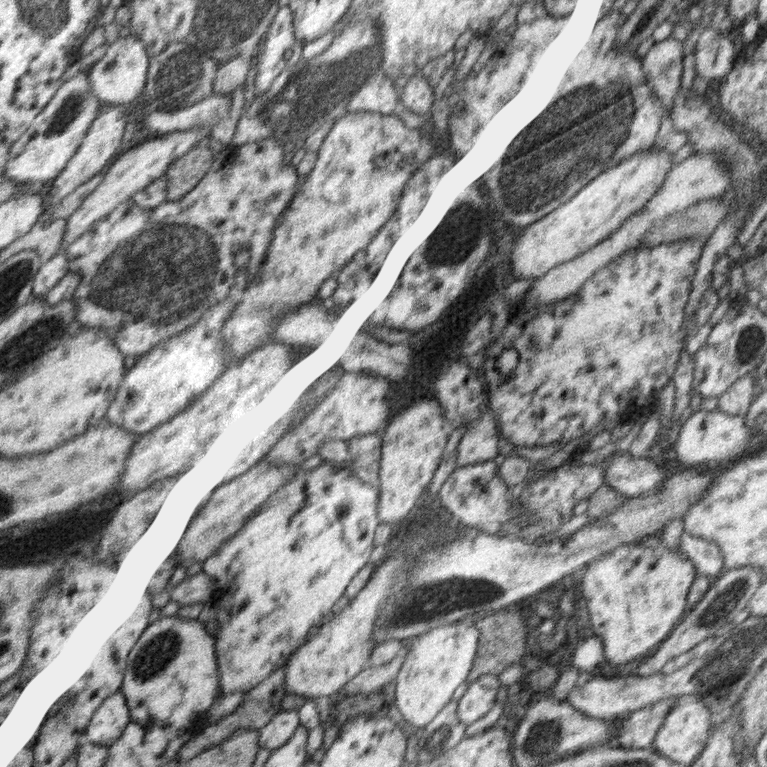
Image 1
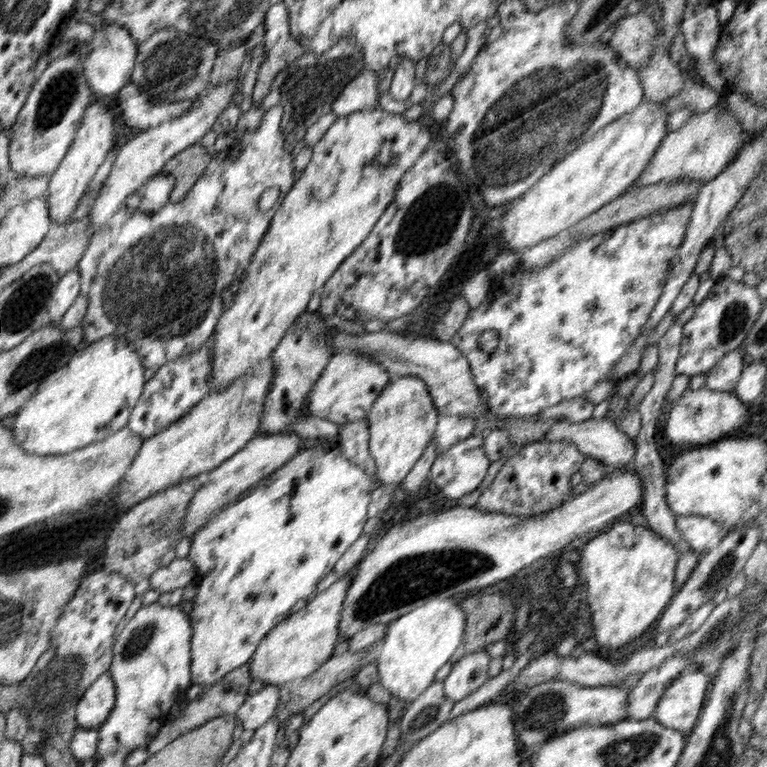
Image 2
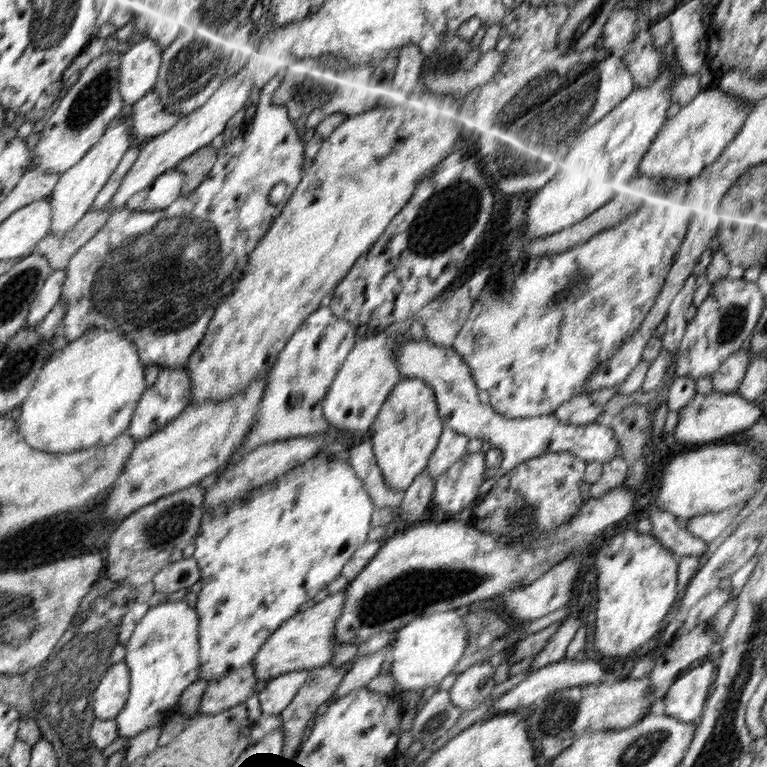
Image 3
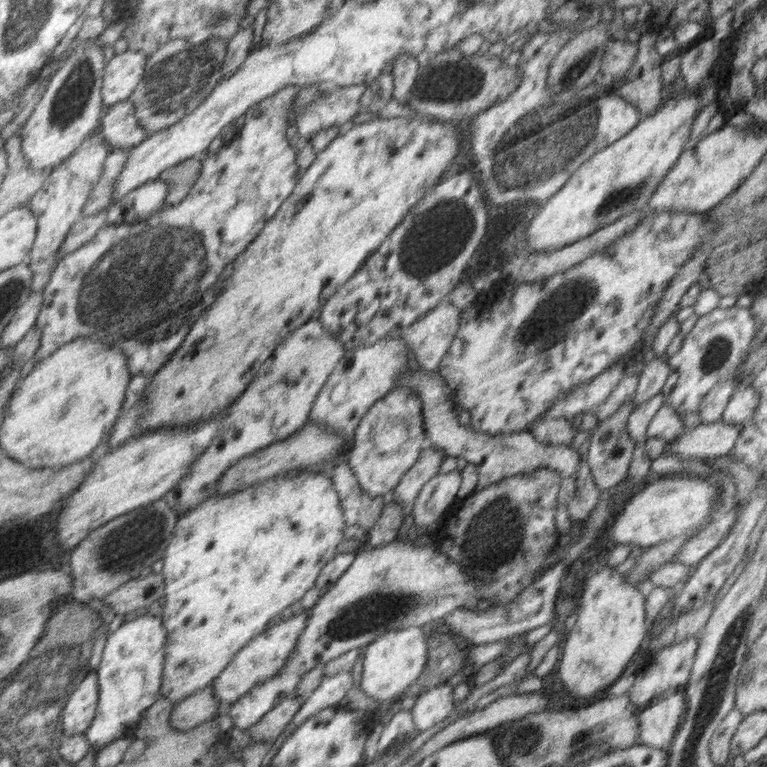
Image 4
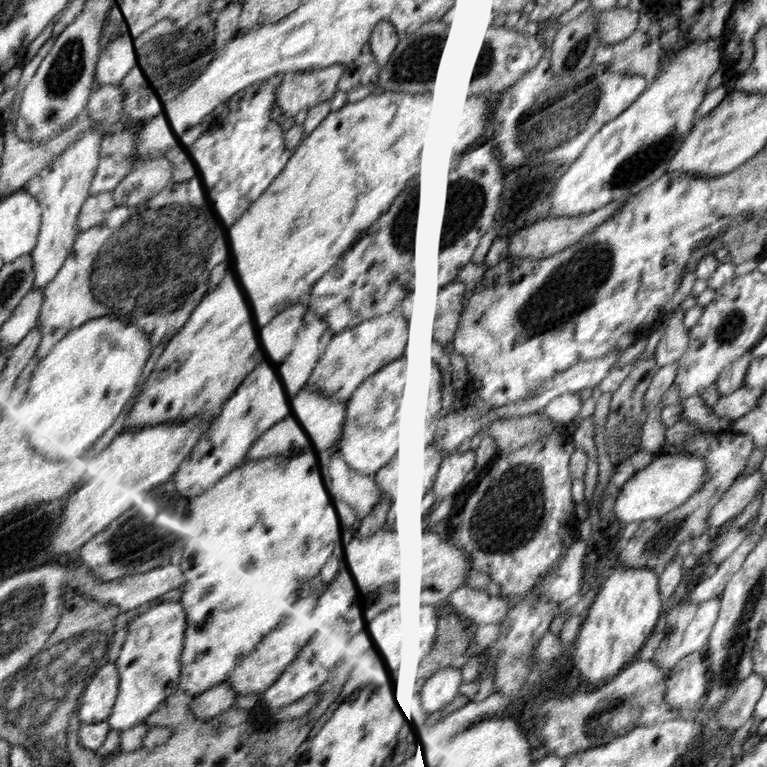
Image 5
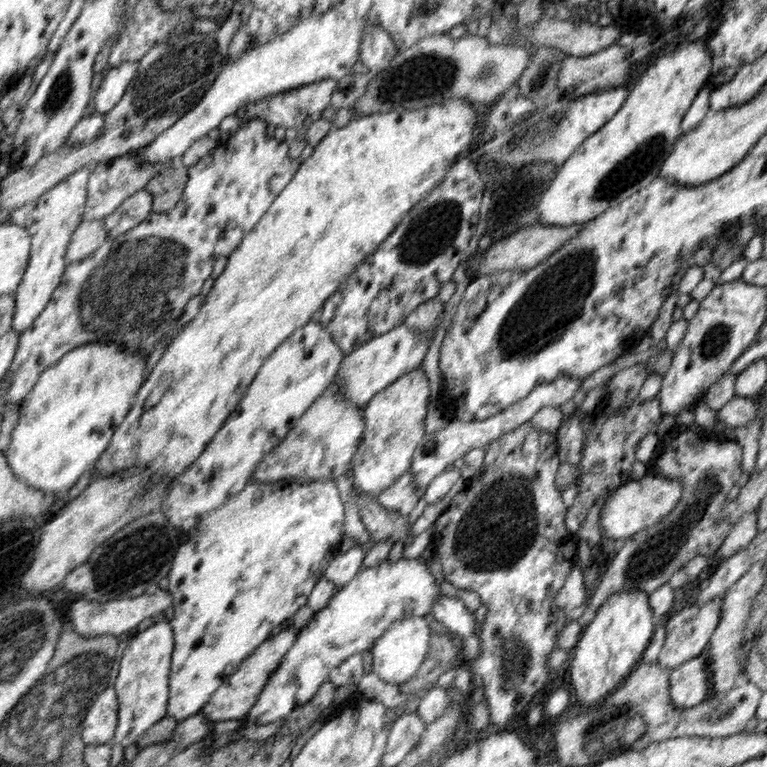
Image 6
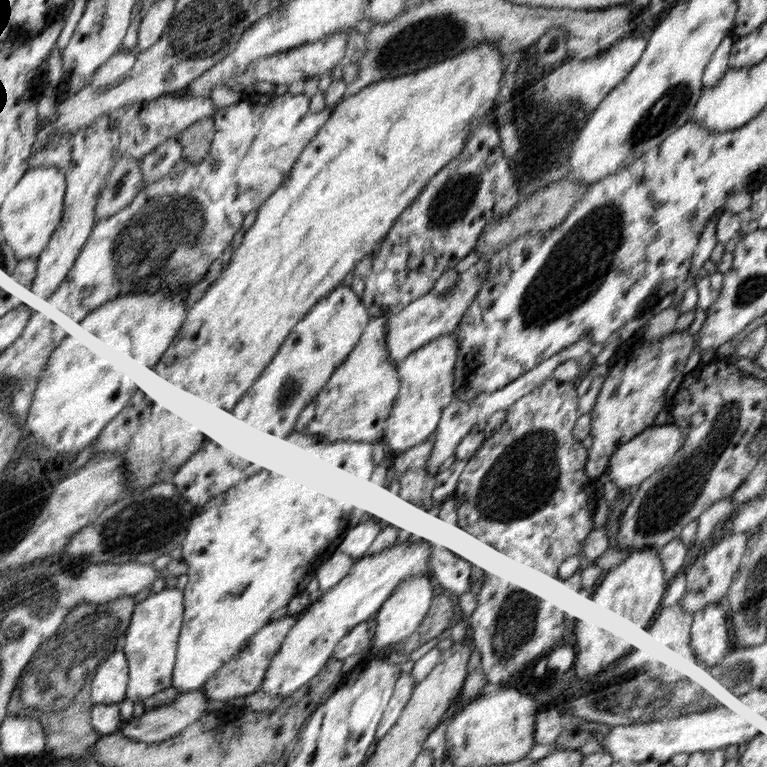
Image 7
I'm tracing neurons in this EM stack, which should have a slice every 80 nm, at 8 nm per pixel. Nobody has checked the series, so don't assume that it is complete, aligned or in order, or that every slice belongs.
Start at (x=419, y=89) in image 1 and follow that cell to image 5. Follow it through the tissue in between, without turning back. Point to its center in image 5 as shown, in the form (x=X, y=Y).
(x=384, y=39)

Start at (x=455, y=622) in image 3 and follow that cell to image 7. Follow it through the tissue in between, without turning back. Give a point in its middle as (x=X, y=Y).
(x=401, y=616)

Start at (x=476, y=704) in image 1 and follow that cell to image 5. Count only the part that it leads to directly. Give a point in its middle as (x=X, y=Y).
(x=443, y=688)

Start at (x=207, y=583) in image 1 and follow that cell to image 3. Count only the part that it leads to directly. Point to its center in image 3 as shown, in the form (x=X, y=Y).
(x=185, y=572)

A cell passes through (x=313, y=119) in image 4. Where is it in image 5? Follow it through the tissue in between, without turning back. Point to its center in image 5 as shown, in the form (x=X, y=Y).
(x=307, y=88)

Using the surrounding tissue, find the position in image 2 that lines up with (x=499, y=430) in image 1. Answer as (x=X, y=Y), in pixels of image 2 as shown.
(x=486, y=404)

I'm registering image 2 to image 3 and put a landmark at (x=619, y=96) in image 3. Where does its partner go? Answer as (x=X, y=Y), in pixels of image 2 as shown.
(x=626, y=102)

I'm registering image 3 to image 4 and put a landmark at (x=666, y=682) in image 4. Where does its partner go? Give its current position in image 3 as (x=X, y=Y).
(x=698, y=652)

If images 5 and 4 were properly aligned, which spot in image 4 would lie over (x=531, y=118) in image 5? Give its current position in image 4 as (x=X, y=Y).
(x=519, y=142)

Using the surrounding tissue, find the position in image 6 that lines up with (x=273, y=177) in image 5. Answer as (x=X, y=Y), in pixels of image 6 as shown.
(x=277, y=195)

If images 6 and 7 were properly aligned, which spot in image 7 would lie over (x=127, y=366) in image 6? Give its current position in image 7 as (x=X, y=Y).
(x=154, y=324)

